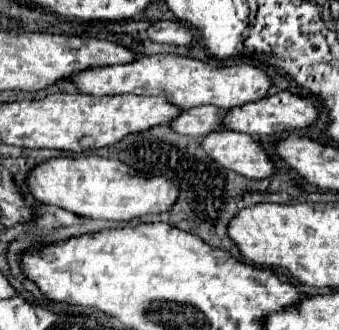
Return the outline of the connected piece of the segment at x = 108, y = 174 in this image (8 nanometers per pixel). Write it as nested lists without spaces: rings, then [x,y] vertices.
[[[97,155],[51,157],[27,175],[27,187],[39,203],[57,205],[75,215],[107,221],[131,221],[147,213],[161,213],[177,199],[177,187],[165,177],[143,177],[117,159]]]

